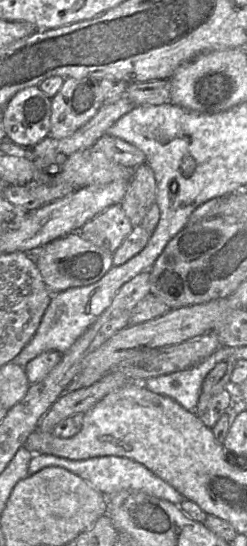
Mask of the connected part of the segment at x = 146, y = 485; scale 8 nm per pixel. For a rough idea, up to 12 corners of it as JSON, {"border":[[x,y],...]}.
{"border":[[33,455],[28,477],[62,467],[107,498],[141,492],[185,499],[144,465],[124,457],[69,460]]}

